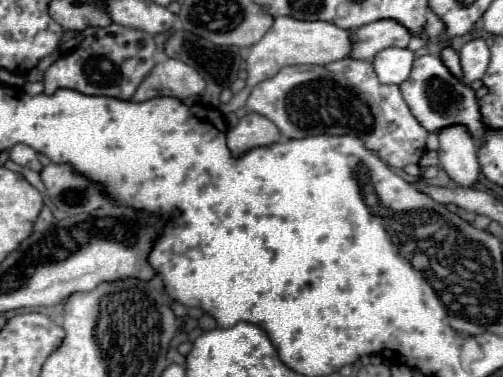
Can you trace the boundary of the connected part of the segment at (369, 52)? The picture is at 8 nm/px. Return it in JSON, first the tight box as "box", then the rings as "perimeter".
{"box":[351,19,411,61],"perimeter":[[[379,19],[357,31],[351,31],[353,51],[351,57],[371,61],[373,55],[385,47],[407,47],[411,33],[395,19]]]}

